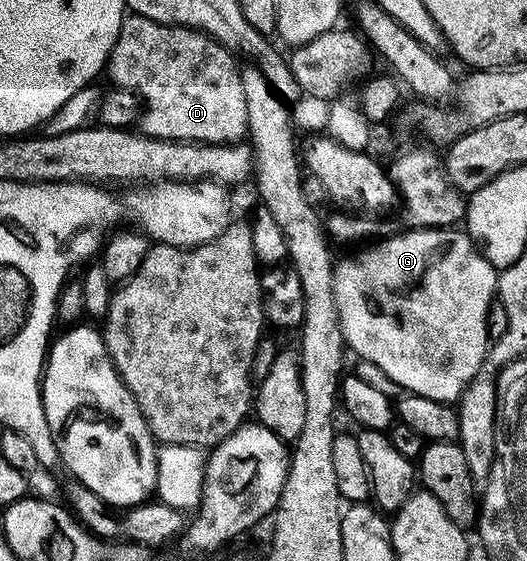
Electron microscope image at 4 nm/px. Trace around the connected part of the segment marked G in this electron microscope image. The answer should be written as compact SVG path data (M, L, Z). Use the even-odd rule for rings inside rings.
M450 227L448 229L415 229L410 228L409 233L401 233L398 237L389 237L386 241L378 240L376 243L378 245L370 244L368 247L370 249L365 249L362 253L357 253L354 257L349 257L346 261L338 260L335 265L335 270L333 273L333 282L335 283L335 293L337 295L337 306L339 307L341 315L341 326L344 329L345 335L345 344L350 350L353 349L362 357L365 361L370 361L377 369L382 369L391 380L394 381L397 385L402 385L405 388L405 391L408 391L410 394L426 397L427 399L435 399L436 401L444 401L446 403L453 403L460 398L461 394L465 392L465 388L469 386L470 383L475 379L477 372L481 370L481 364L485 361L485 355L489 352L489 346L491 344L491 336L489 337L489 304L494 304L495 294L497 291L497 279L499 276L498 270L493 268L493 265L486 259L485 254L481 252L480 248L475 244L472 237L469 236L468 232L462 231L457 227Z

